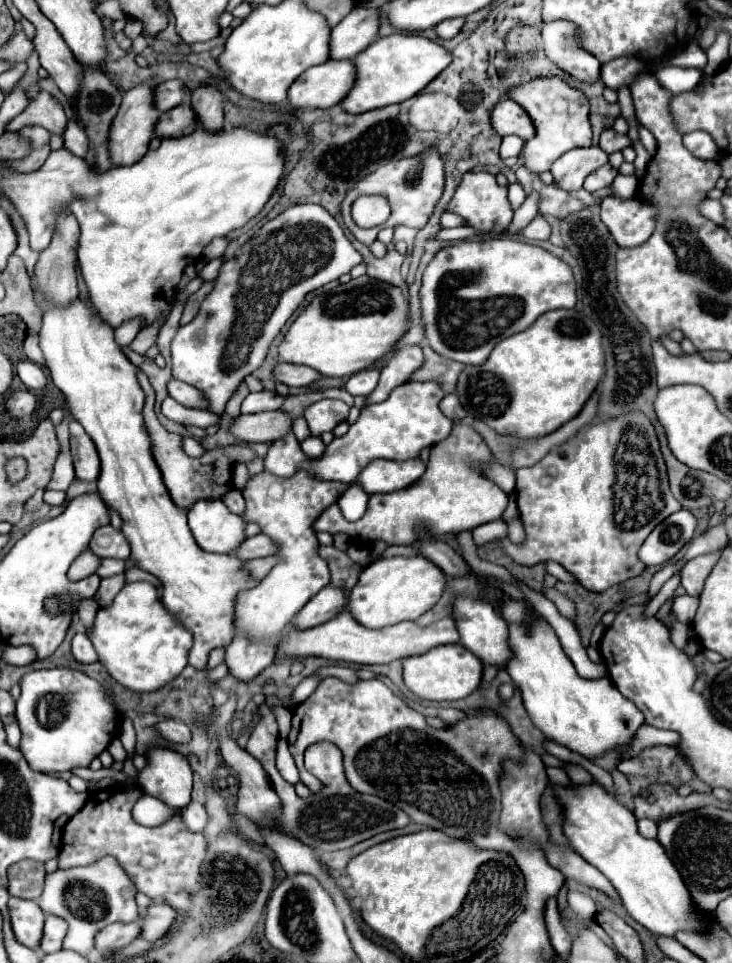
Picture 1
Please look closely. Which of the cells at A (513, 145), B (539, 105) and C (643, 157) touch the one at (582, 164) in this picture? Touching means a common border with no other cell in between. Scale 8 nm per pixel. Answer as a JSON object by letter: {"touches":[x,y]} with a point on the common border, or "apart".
{"A":"apart","B":{"touches":[568,151]},"C":"apart"}

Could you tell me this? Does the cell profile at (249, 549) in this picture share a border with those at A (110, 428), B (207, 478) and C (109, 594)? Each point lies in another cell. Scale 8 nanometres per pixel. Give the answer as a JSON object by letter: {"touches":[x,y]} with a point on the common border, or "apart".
{"A":{"touches":[237,557]},"B":"apart","C":"apart"}

